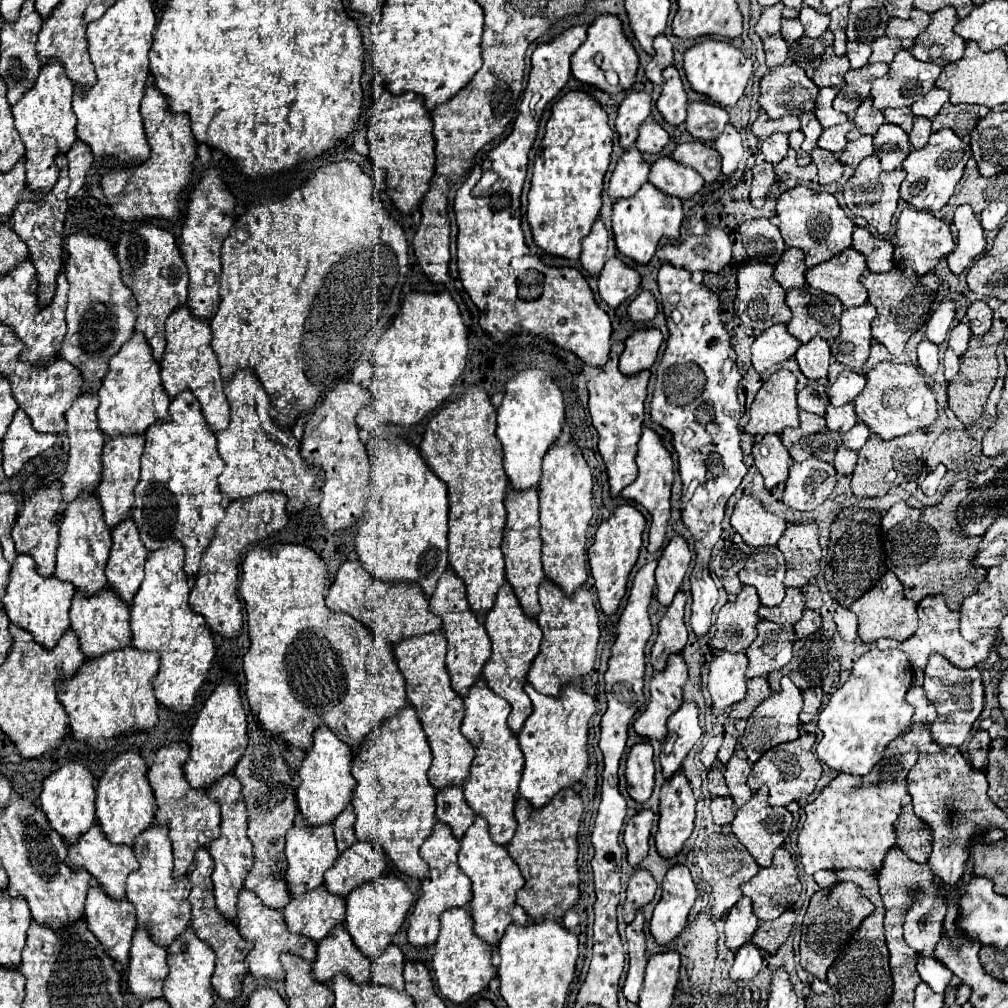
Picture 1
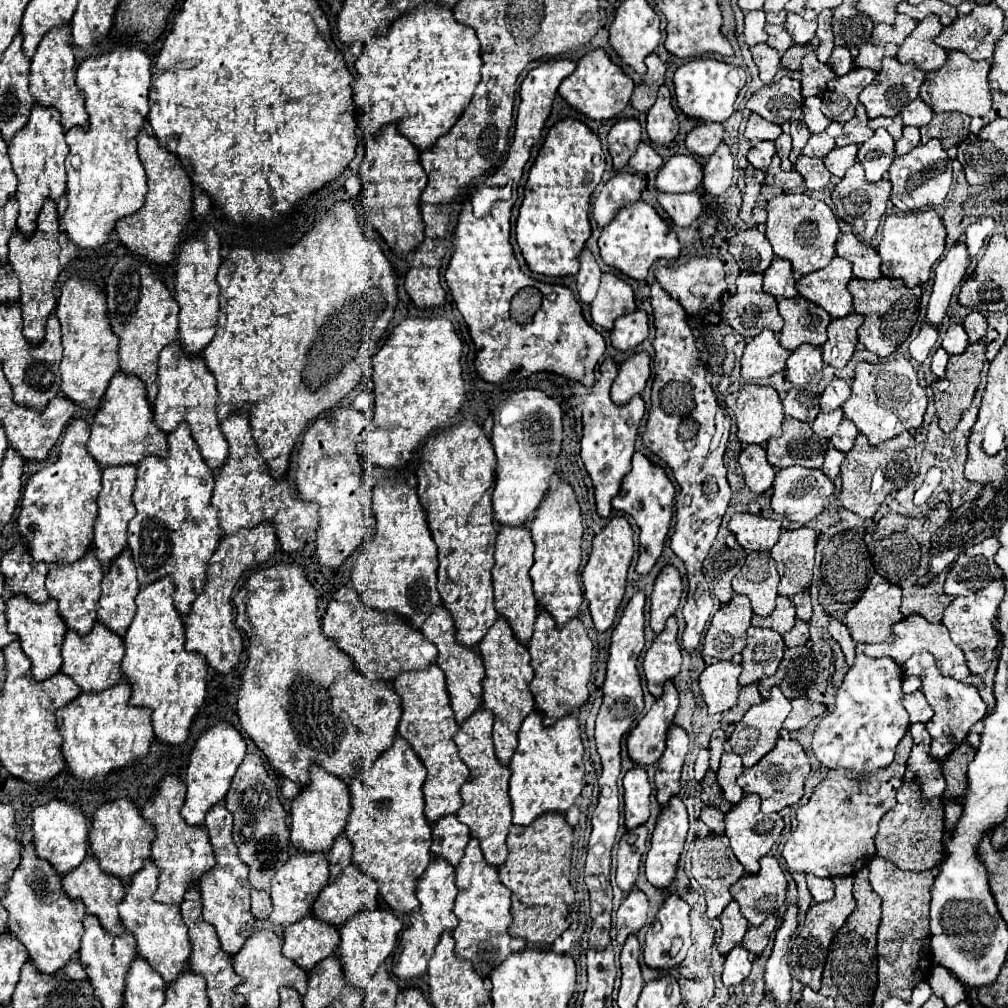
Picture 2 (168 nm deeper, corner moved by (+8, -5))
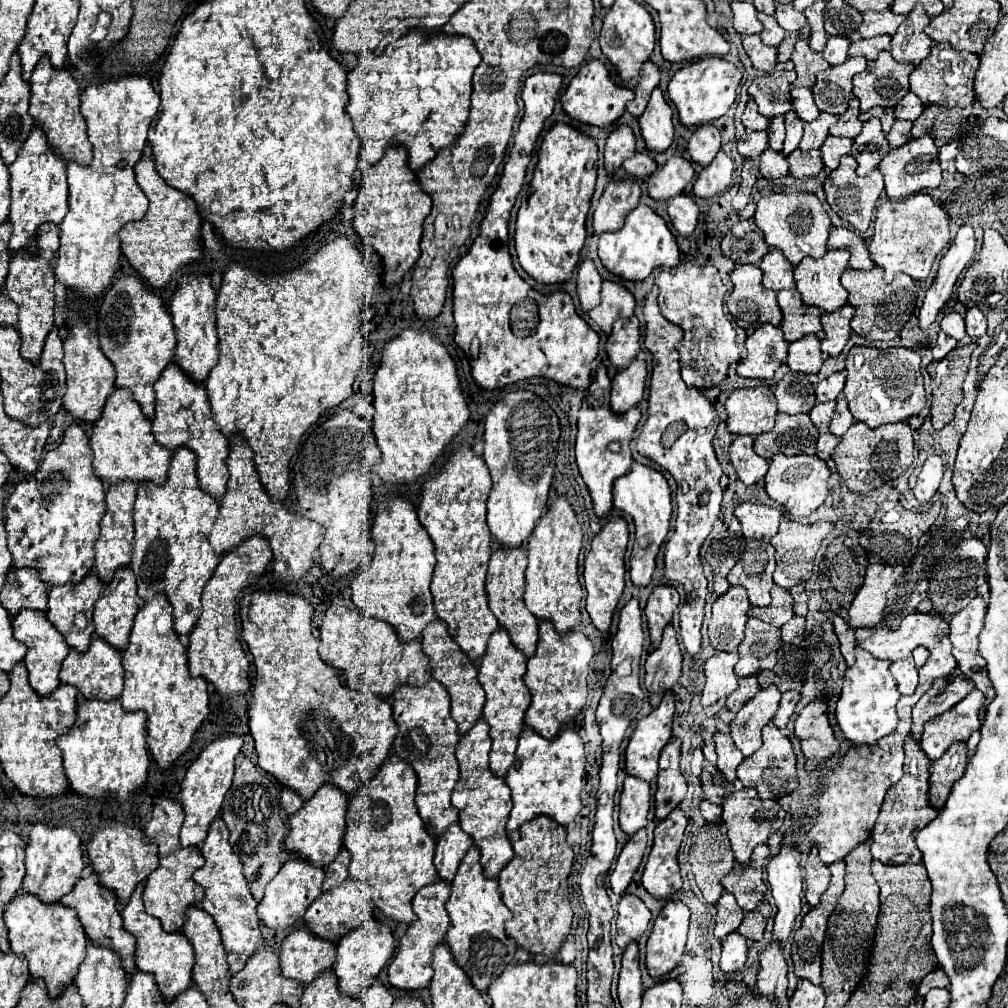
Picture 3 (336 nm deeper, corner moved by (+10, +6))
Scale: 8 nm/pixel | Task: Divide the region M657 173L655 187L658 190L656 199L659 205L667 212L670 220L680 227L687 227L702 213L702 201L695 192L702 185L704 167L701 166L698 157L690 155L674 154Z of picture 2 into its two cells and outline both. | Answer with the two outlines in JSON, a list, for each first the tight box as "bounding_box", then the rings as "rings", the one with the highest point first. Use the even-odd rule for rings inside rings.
[{"bounding_box":[655,154,704,193],"rings":[[[674,154],[657,173],[655,187],[664,193],[695,192],[702,185],[704,167],[698,157]]]},{"bounding_box":[656,191,702,227],"rings":[[[658,191],[656,199],[674,224],[687,227],[694,223],[702,213],[702,201],[699,197],[696,192],[664,193]]]}]

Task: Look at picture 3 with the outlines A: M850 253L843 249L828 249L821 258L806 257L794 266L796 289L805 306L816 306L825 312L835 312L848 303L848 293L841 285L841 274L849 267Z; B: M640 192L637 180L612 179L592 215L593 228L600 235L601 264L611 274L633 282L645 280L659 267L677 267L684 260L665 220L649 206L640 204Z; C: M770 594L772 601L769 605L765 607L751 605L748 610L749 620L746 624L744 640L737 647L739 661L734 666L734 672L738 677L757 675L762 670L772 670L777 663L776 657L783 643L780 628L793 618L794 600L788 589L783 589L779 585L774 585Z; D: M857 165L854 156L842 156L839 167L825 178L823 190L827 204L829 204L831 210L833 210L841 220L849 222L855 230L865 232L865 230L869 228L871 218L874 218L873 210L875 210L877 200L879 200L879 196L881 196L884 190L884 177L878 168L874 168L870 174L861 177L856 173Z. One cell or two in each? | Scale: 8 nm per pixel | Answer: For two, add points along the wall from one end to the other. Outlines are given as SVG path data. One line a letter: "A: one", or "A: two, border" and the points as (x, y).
A: one
B: two, border (639, 204), (626, 216), (619, 229), (599, 234)
C: two, border (749, 617), (757, 617), (779, 628)
D: one

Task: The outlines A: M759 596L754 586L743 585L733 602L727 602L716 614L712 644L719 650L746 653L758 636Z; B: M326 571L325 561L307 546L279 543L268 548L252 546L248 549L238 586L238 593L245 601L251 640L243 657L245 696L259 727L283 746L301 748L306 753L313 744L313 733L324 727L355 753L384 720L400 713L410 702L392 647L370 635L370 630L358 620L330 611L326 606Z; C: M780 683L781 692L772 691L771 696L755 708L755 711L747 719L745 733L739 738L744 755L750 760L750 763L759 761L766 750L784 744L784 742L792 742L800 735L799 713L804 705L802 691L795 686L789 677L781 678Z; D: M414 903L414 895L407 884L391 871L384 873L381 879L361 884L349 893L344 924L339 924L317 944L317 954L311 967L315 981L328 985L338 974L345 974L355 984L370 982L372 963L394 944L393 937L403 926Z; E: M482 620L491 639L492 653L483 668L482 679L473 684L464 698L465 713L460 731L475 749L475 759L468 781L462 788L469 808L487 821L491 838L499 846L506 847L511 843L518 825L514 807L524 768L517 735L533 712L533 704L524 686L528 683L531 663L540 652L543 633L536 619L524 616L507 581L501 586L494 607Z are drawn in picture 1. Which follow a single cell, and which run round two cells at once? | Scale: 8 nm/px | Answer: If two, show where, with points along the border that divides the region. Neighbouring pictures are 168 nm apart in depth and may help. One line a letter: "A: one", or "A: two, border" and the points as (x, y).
A: one
B: one
C: one
D: two, border (344, 924), (352, 942), (369, 958), (371, 963)
E: two, border (483, 678), (485, 683), (510, 706), (506, 724), (516, 735)

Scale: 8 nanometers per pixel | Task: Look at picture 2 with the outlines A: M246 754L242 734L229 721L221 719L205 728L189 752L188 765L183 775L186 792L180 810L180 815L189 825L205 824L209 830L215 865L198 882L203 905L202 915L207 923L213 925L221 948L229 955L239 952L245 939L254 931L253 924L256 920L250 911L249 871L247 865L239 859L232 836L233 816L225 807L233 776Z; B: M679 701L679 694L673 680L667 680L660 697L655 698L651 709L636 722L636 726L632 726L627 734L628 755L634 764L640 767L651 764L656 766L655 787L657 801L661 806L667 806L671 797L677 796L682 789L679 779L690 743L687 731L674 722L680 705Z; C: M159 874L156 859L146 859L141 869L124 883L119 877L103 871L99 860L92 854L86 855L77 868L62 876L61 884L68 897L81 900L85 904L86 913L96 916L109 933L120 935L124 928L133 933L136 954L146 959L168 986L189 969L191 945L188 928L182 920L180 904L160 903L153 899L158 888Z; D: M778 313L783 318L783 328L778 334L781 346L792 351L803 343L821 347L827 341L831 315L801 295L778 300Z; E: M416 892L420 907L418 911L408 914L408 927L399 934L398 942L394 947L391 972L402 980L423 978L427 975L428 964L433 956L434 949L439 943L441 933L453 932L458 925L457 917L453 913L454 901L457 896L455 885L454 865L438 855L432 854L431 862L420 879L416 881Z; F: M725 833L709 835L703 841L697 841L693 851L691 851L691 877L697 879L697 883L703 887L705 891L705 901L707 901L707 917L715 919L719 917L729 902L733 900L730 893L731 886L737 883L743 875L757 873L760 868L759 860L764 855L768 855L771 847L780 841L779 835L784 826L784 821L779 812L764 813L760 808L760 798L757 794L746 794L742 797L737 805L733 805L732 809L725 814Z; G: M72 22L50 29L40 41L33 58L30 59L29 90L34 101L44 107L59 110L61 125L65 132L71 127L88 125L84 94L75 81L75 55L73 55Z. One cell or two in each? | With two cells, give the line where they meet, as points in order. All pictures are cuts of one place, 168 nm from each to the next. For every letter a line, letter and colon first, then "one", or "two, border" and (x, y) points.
A: two, border (224, 801), (216, 802), (204, 814), (204, 823)
B: two, border (673, 721), (665, 734), (665, 746), (655, 764)
C: two, border (125, 883), (125, 894), (117, 906), (117, 913), (124, 927)
D: one
E: one
F: two, border (724, 833), (732, 853), (746, 873)
G: one

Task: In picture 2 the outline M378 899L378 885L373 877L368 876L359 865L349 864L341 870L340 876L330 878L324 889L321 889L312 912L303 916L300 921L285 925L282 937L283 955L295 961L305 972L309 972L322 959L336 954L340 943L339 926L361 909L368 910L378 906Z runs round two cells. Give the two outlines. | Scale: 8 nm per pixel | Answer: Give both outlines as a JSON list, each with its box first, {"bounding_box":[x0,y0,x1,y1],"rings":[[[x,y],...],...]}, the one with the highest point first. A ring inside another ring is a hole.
[{"bounding_box":[312,863,378,928],"rings":[[[351,863],[341,870],[340,876],[330,878],[324,889],[321,889],[313,904],[312,914],[320,921],[339,928],[361,909],[378,906],[378,899],[377,882],[359,865]]]},{"bounding_box":[282,912,340,972],"rings":[[[312,912],[300,921],[286,924],[282,937],[282,953],[309,972],[325,957],[336,954],[340,935],[335,925],[320,921]]]}]

